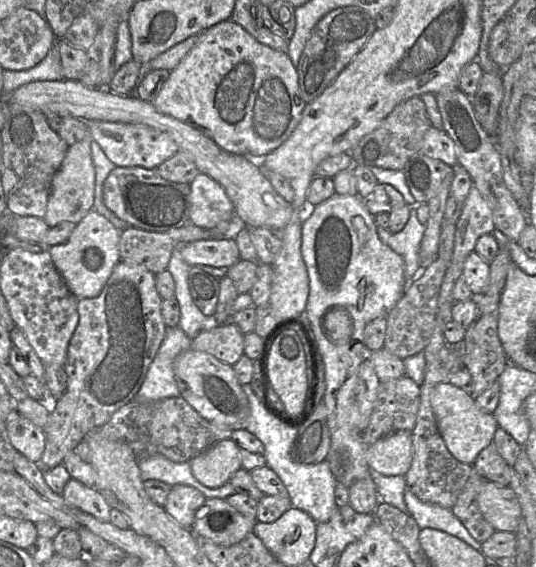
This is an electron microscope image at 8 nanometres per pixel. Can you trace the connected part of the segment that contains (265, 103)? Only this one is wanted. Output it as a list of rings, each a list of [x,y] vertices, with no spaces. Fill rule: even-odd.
[[[229,19],[221,21],[200,33],[200,39],[198,42],[181,60],[181,62],[170,71],[169,79],[164,83],[156,99],[151,103],[160,113],[169,115],[200,130],[223,150],[236,155],[248,156],[254,160],[262,159],[289,138],[302,118],[302,113],[307,103],[302,99],[298,79],[297,68],[293,65],[286,52],[273,49],[260,43],[240,24]]]

